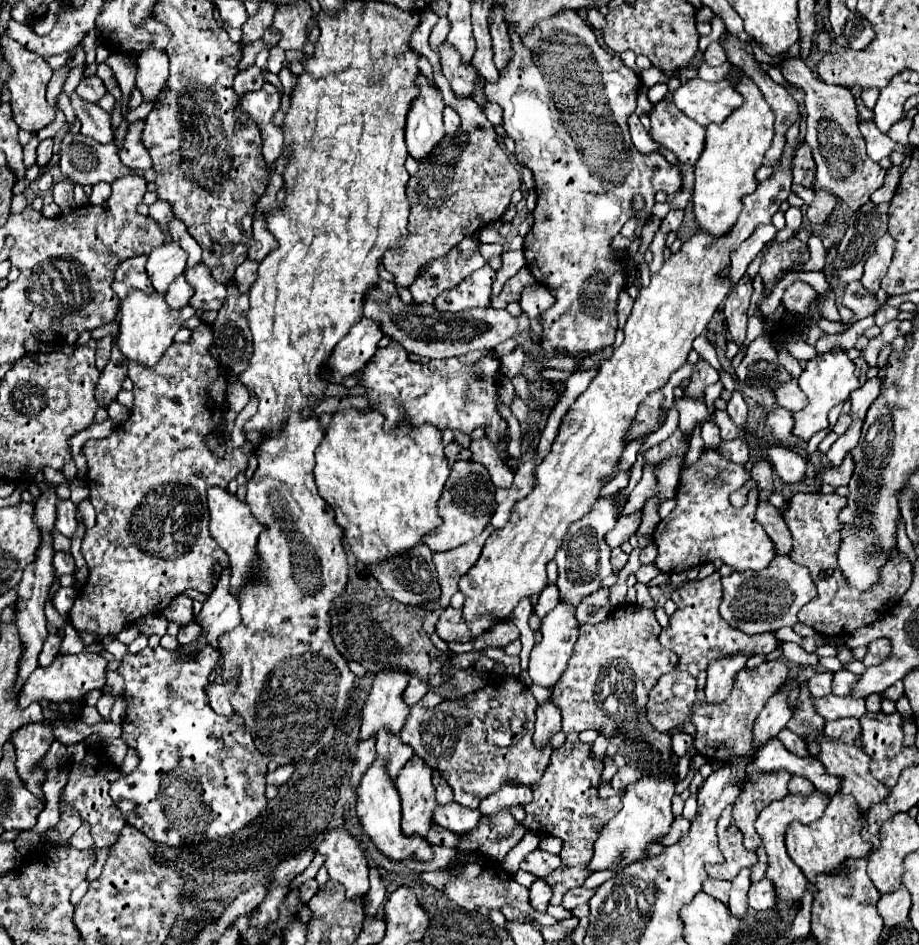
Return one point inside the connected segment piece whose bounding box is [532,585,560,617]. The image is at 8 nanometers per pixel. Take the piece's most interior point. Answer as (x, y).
(548, 598)

